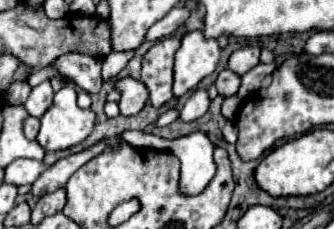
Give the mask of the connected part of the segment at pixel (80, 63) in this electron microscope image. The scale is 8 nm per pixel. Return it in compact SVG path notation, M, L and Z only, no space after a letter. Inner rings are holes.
M67 53L57 57L51 63L63 77L75 81L81 89L87 93L97 93L103 85L101 79L101 59L91 57L91 55L81 55L81 53Z

